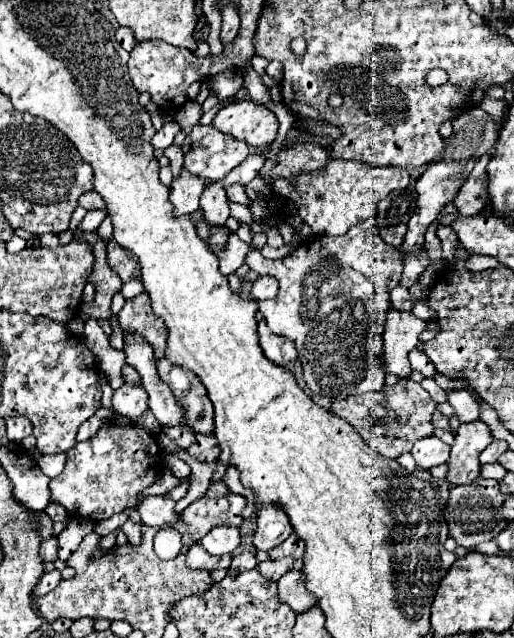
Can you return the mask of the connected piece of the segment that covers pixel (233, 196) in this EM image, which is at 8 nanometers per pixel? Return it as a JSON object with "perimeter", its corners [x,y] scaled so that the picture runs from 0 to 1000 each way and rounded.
{"perimeter":[[[453,288],[440,293],[440,303],[447,315],[488,323],[490,315],[482,310],[477,295],[467,288]]]}

